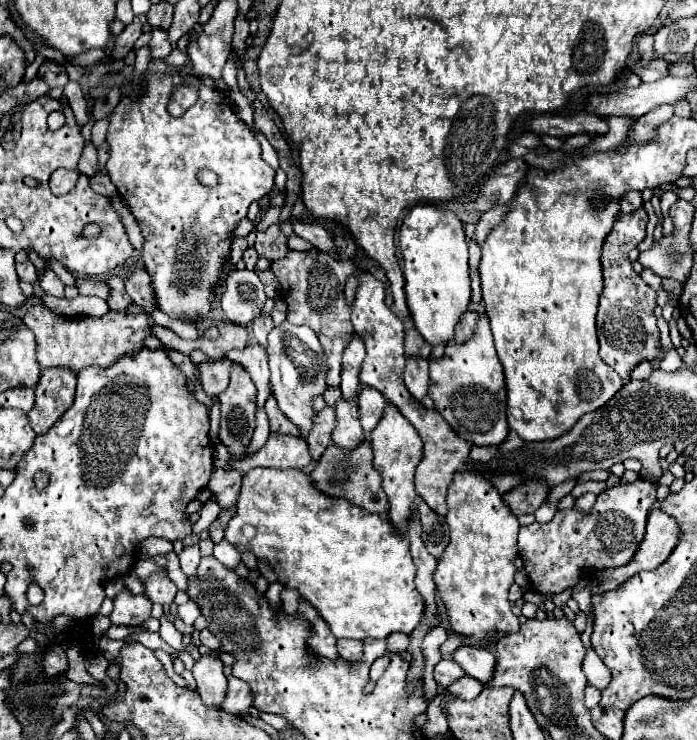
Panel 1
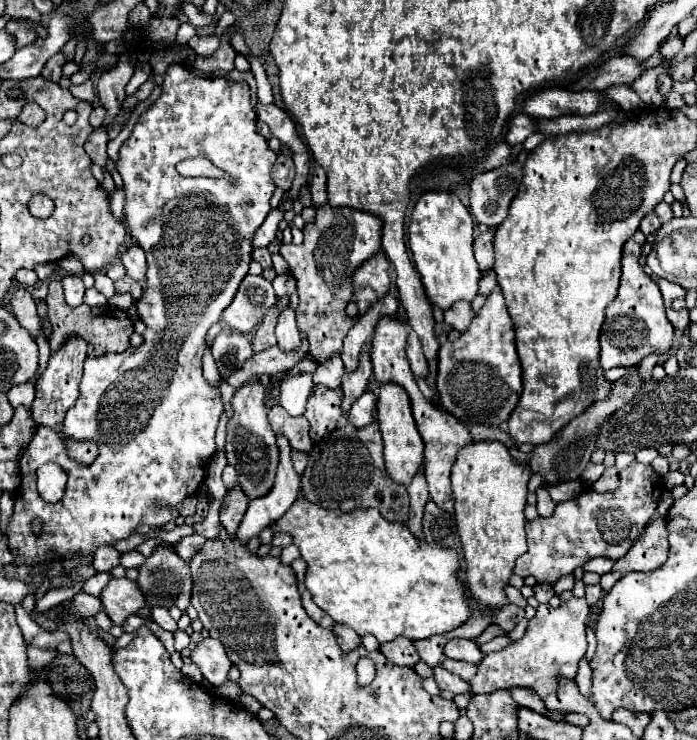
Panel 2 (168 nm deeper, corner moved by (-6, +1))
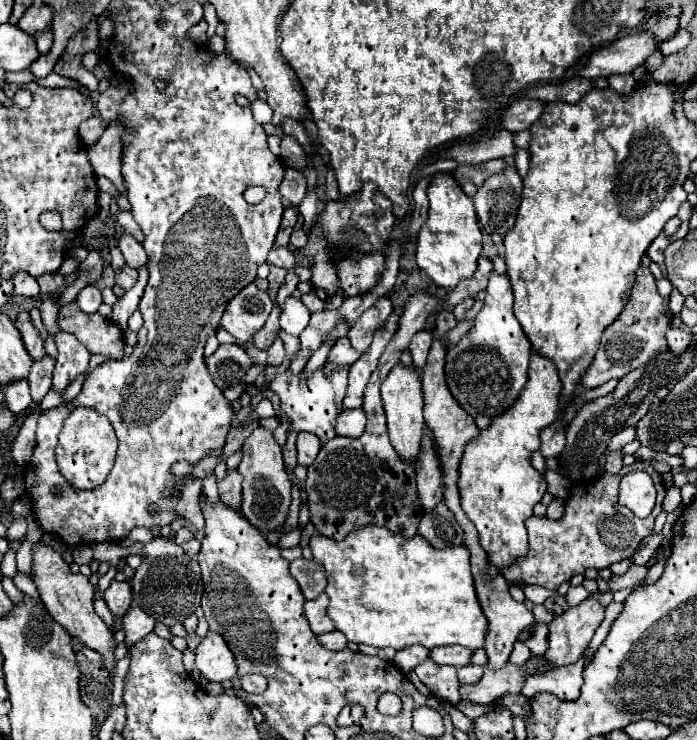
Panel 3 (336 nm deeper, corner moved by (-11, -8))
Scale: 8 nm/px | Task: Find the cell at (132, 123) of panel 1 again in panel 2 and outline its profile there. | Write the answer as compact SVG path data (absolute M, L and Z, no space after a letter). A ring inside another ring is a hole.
M170 64L168 70L166 70L164 75L164 84L162 84L162 94L160 98L140 116L138 124L134 126L134 132L132 136L122 144L120 148L120 160L116 162L118 166L118 172L124 180L124 192L126 192L126 202L124 202L124 218L126 218L126 224L130 226L132 230L132 236L136 238L138 246L144 248L146 252L146 260L148 260L148 272L146 272L146 290L142 294L142 298L138 300L138 314L140 318L144 320L146 324L146 332L144 332L144 344L138 346L138 348L130 348L122 354L102 354L102 356L94 356L94 358L86 358L84 362L84 376L82 376L82 382L80 382L80 398L76 400L76 404L66 412L64 416L64 434L68 438L74 438L74 440L94 440L94 442L100 442L98 448L100 448L100 456L98 460L94 462L94 466L78 466L76 462L72 462L66 454L66 446L64 446L64 440L60 434L56 434L54 430L46 428L46 426L38 426L34 438L30 440L28 448L22 452L20 460L18 460L18 466L20 466L20 488L16 492L16 504L14 504L14 516L10 520L10 526L8 526L8 540L10 540L10 548L12 548L12 554L14 556L30 556L30 554L46 554L50 550L54 550L56 554L60 554L64 558L64 554L72 554L72 552L80 552L80 554L94 554L98 546L102 544L116 544L118 540L134 534L134 530L140 526L140 524L148 524L148 526L162 526L170 520L176 520L178 516L178 510L176 510L176 504L182 502L186 496L196 493L200 486L200 482L204 480L204 468L210 460L210 456L216 452L216 442L214 442L214 436L216 436L216 428L218 428L218 420L224 412L224 404L222 404L222 396L220 396L220 390L210 386L206 382L206 378L202 376L202 352L206 348L206 332L212 324L216 324L220 320L220 314L222 310L232 302L242 278L248 274L248 266L250 266L250 260L252 260L252 238L258 230L258 226L262 226L264 218L268 216L270 212L270 196L274 192L274 182L270 180L270 170L272 170L272 164L276 162L276 154L268 148L268 142L258 134L256 130L256 114L252 110L252 104L250 104L250 86L246 82L234 82L230 80L228 76L222 76L222 74L194 74L190 68L182 66L182 64ZM194 156L204 156L208 158L216 168L224 170L226 174L234 176L238 180L236 186L232 186L228 180L224 178L182 178L178 172L176 172L176 164L180 160L186 160L186 158L194 158ZM46 462L56 462L66 474L68 474L68 488L66 488L66 494L60 502L56 504L48 504L40 498L38 490L36 490L36 470L38 466L46 464ZM34 518L38 518L42 522L42 534L36 538L32 534L32 522Z

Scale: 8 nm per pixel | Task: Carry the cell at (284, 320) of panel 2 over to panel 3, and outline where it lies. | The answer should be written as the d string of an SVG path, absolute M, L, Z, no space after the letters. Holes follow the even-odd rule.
M289 297L285 301L285 305L283 305L283 311L281 311L281 317L279 317L279 325L289 335L299 337L301 331L307 327L309 317L311 317L311 313L307 311L307 307L299 299Z

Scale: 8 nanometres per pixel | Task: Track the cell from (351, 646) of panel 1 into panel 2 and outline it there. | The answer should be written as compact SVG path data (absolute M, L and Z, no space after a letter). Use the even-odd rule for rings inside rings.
M334 624L334 626L332 626L332 632L336 634L338 646L340 646L344 652L350 652L350 650L354 650L354 648L360 644L360 636L354 634L354 630L350 630L348 626Z

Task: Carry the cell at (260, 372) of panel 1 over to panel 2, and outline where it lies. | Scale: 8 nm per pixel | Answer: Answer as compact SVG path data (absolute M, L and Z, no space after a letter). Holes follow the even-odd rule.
M276 300L276 304L274 304L272 310L264 316L264 320L262 320L258 332L256 332L254 338L252 338L252 348L254 352L262 352L262 350L266 350L266 348L270 348L270 346L276 344L274 328L276 328L278 312L280 312L280 310L278 310L278 300Z

